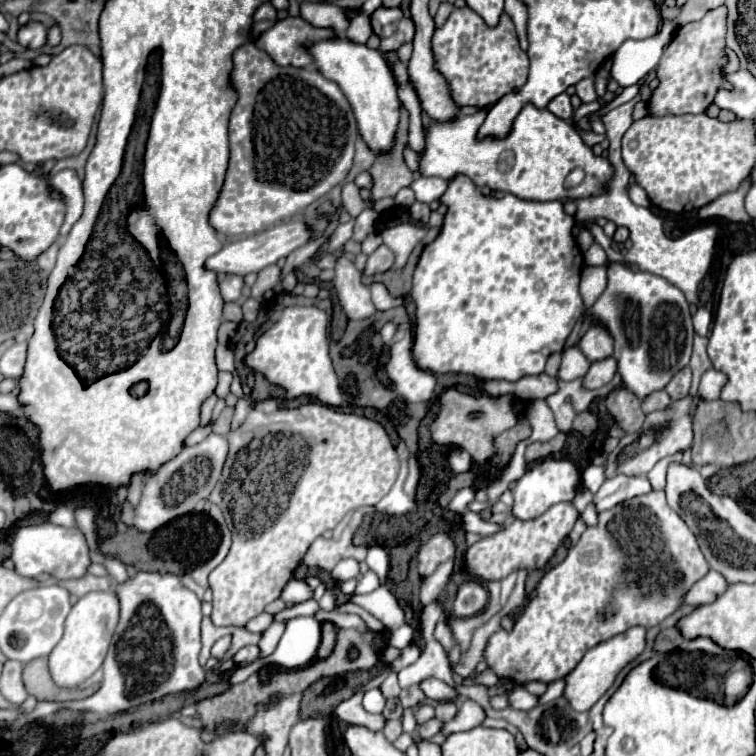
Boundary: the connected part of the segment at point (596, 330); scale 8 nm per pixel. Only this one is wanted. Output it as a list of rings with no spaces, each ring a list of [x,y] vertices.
[[[593,323],[581,337],[579,347],[589,361],[599,361],[613,355],[613,337],[609,337],[609,331],[603,325]]]

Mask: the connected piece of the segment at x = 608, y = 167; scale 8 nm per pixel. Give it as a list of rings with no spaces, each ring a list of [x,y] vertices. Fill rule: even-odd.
[[[525,105],[521,109],[521,113],[517,115],[511,133],[505,139],[483,139],[477,141],[475,133],[479,129],[479,125],[485,119],[485,109],[473,113],[473,115],[461,115],[449,123],[431,123],[425,141],[427,141],[427,149],[425,153],[419,157],[419,165],[421,165],[421,175],[435,175],[435,177],[443,177],[443,179],[453,179],[457,173],[463,173],[467,177],[471,177],[475,181],[475,185],[483,187],[489,185],[491,189],[497,191],[507,191],[513,193],[521,199],[533,199],[533,201],[561,201],[561,199],[585,199],[585,197],[593,197],[593,195],[601,195],[605,193],[607,183],[613,179],[613,165],[607,157],[595,155],[591,151],[591,147],[585,145],[585,141],[581,139],[581,135],[575,131],[575,127],[565,121],[559,119],[557,115],[553,115],[547,109],[537,109],[535,105]],[[573,167],[583,167],[585,169],[585,181],[573,189],[565,189],[563,181],[567,177],[567,173]]]

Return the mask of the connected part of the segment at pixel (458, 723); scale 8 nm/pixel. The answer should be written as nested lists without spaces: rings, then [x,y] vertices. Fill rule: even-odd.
[[[467,699],[463,701],[463,705],[459,707],[457,715],[445,723],[445,729],[443,733],[457,733],[457,731],[469,731],[469,729],[475,729],[479,727],[481,723],[485,721],[485,711],[479,703]]]

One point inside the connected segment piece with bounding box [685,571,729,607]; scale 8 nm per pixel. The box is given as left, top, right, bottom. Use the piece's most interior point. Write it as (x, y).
(707, 589)

